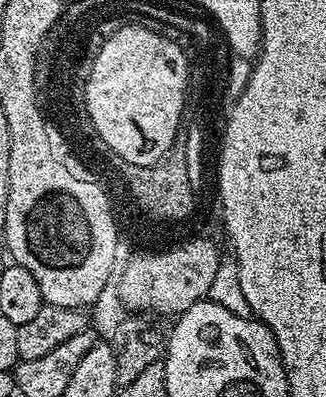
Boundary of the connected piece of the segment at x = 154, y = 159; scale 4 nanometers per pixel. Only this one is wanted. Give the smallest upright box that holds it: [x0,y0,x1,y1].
[84,24,192,166]

